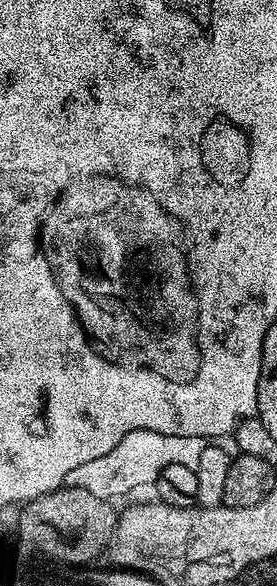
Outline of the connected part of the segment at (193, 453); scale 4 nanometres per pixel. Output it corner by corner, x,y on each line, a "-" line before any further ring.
152,430
129,431
125,440
109,456
94,459
93,463
71,472
66,487
93,490
98,496
118,500
130,492
155,485
166,466
184,465
194,468
207,443
207,439
200,436
181,437
159,434

